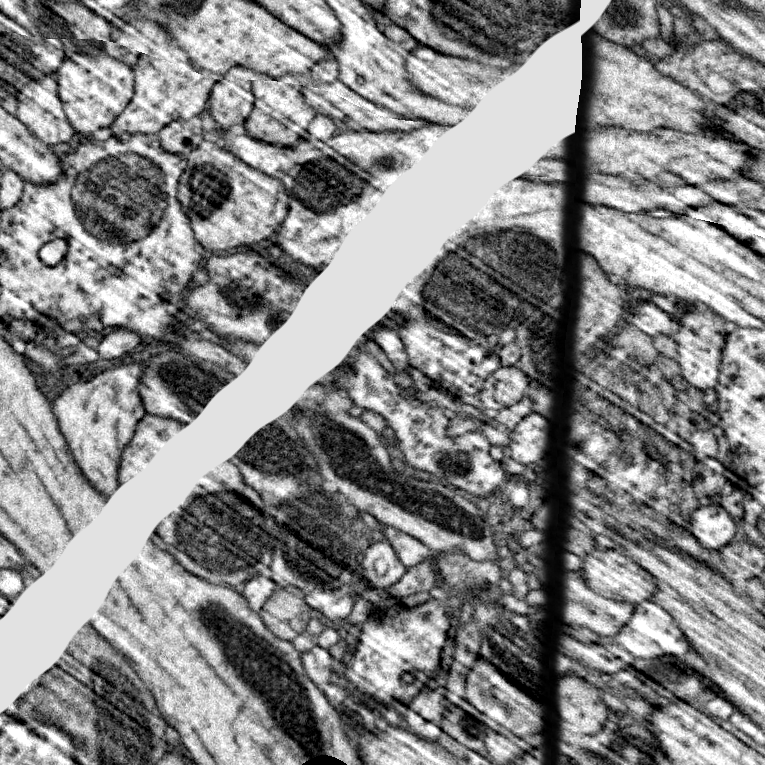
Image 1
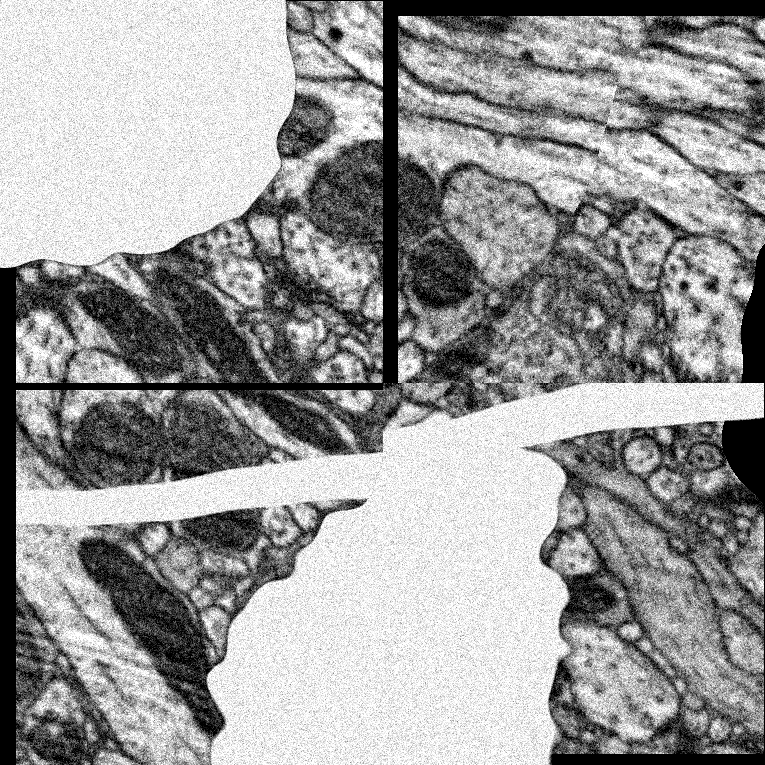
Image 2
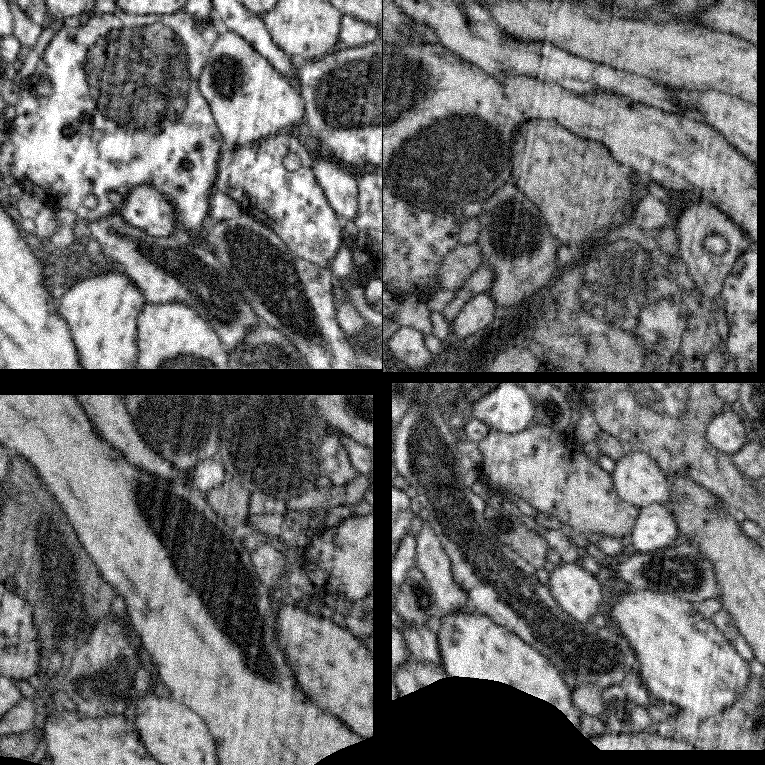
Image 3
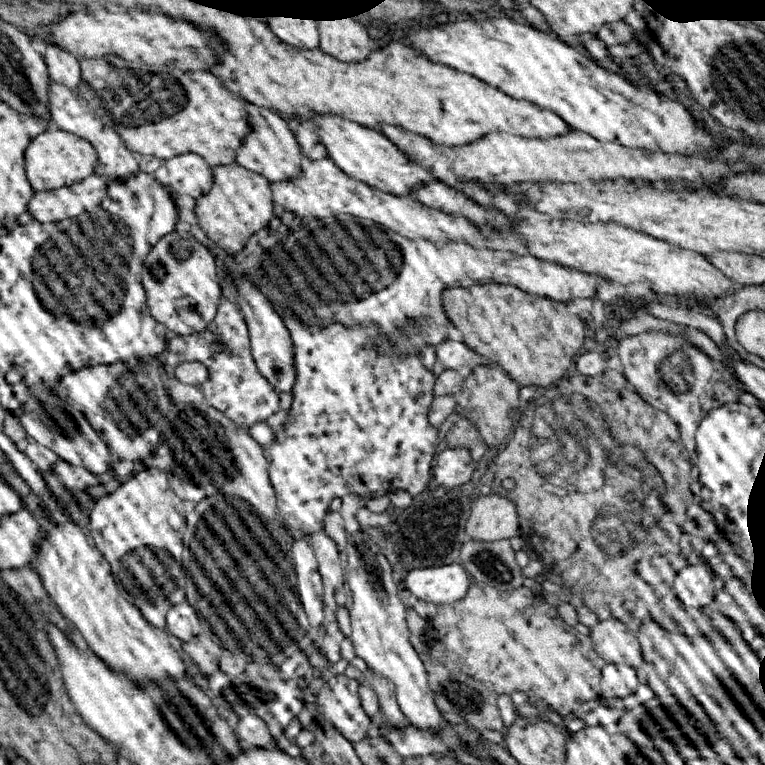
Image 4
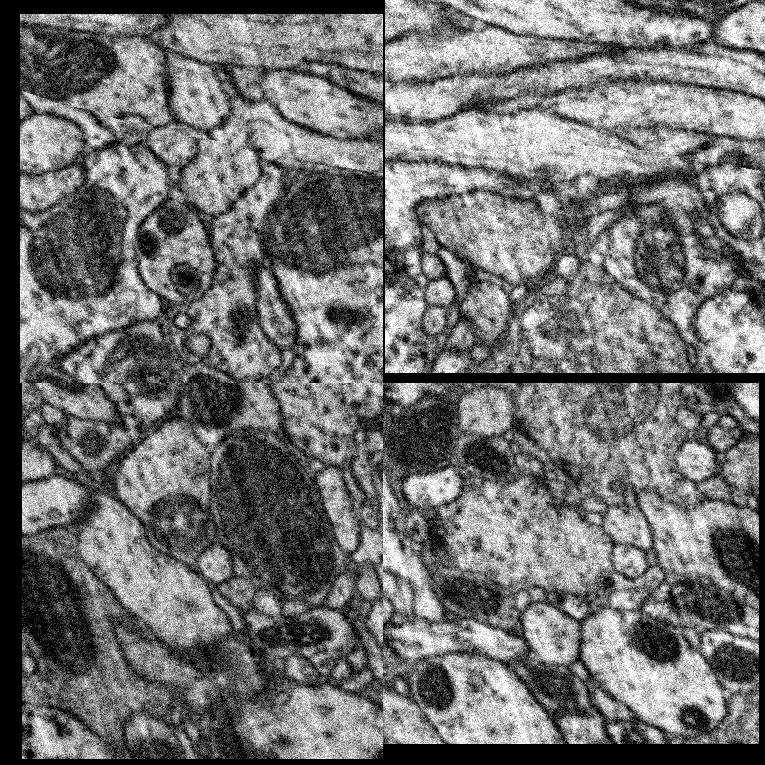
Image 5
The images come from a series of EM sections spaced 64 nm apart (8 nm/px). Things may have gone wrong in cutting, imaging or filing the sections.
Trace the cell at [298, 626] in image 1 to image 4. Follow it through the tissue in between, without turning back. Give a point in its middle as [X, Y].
[204, 654]

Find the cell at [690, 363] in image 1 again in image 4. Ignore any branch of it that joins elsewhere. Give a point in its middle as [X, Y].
[716, 386]

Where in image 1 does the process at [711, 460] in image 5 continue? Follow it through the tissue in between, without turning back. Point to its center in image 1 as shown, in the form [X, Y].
[713, 526]

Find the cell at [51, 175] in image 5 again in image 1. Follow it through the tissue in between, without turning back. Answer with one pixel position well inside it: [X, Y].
[174, 82]

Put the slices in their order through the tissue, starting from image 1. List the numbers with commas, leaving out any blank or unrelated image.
1, 2, 3, 4, 5

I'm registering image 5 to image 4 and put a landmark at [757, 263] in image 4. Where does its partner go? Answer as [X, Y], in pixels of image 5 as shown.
[687, 138]

